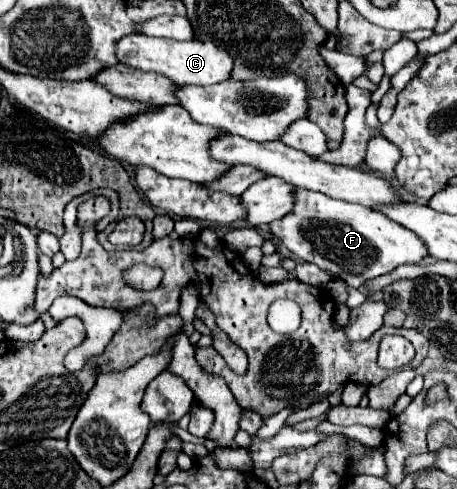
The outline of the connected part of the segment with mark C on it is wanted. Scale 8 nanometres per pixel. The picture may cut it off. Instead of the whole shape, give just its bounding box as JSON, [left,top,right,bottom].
[115,33,233,85]

